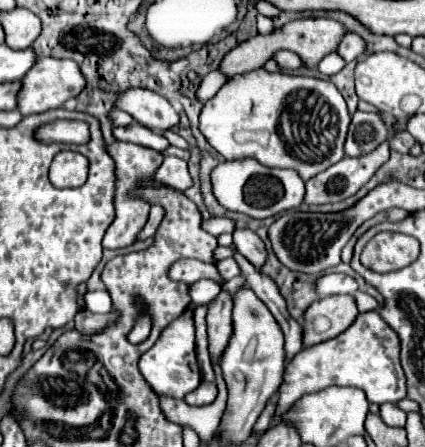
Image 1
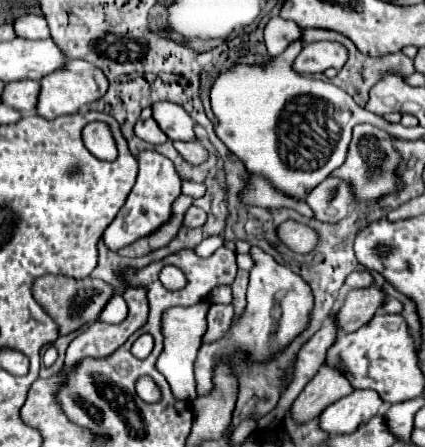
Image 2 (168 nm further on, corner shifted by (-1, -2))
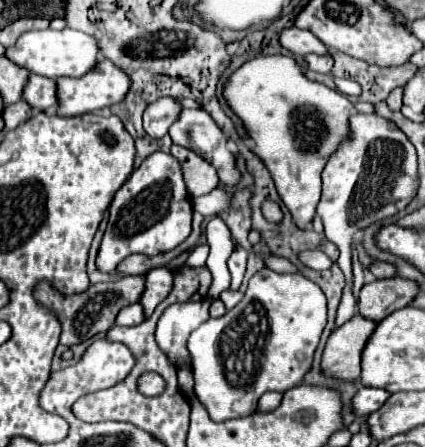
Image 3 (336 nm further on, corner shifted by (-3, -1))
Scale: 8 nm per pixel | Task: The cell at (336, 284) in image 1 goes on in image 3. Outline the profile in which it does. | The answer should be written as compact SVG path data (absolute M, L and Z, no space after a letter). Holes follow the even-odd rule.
M377 261L375 265L369 265L369 273L371 273L375 279L387 279L387 277L393 277L393 275L395 275L395 267L389 265L389 263Z

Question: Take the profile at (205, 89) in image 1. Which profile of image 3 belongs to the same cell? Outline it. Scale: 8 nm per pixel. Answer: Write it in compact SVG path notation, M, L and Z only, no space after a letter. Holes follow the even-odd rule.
M311 53L311 55L305 55L303 59L307 61L307 67L311 71L317 71L317 73L329 73L331 67L333 67L333 57L331 55L315 55L315 53Z

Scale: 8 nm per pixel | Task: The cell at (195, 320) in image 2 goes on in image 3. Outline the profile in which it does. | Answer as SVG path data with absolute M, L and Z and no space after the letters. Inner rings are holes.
M187 301L169 305L155 331L155 339L171 365L175 369L189 367L191 369L191 355L187 351L187 337L193 329L209 319L209 301Z

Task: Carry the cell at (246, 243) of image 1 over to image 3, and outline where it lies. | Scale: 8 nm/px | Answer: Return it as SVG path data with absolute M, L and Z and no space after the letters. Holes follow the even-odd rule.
M261 269L249 279L245 297L237 307L227 311L219 319L205 321L189 337L187 349L193 359L195 375L195 395L205 405L213 421L225 421L233 417L245 417L255 413L257 401L267 391L281 391L301 383L303 375L309 371L313 353L317 349L321 331L327 323L327 303L325 295L311 279L301 273L275 273L271 269Z

